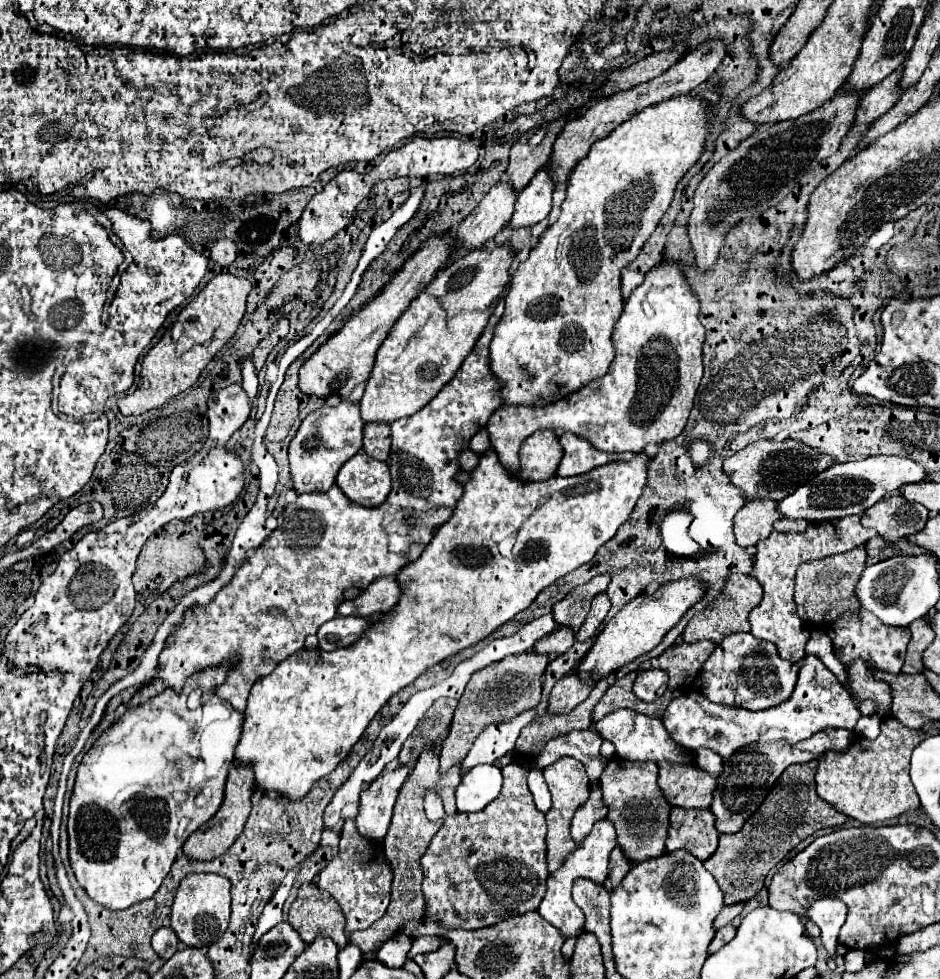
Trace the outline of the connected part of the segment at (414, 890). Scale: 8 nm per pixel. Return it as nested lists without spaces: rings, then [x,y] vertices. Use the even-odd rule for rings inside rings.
[[[427,745],[423,749],[423,753],[419,755],[417,759],[417,765],[413,767],[413,771],[409,773],[407,781],[403,783],[401,791],[399,791],[399,797],[397,797],[397,803],[395,803],[395,811],[393,811],[393,819],[391,819],[391,825],[389,825],[389,831],[385,835],[385,857],[387,861],[391,863],[393,867],[393,891],[391,891],[391,903],[387,907],[387,913],[375,921],[371,927],[363,929],[363,931],[355,931],[351,933],[351,943],[357,945],[363,953],[371,951],[375,947],[375,943],[383,937],[383,935],[389,935],[393,937],[395,931],[399,931],[399,927],[407,921],[407,919],[417,919],[417,917],[423,917],[425,913],[425,907],[427,907],[427,901],[423,897],[423,891],[421,891],[421,881],[423,881],[423,871],[421,871],[421,857],[423,853],[427,851],[433,835],[441,829],[443,821],[429,821],[425,817],[425,809],[423,809],[423,795],[427,789],[437,789],[441,799],[443,799],[443,805],[445,805],[445,813],[457,813],[457,807],[455,807],[455,787],[459,785],[461,781],[461,763],[453,765],[447,773],[439,773],[439,751],[435,749],[435,745]]]

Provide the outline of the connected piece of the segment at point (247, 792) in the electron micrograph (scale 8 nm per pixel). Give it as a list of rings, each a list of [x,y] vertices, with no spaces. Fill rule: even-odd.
[[[243,765],[231,767],[229,777],[227,777],[227,789],[225,789],[225,799],[223,799],[221,809],[203,827],[199,827],[199,831],[195,831],[185,841],[183,853],[189,855],[191,859],[203,859],[203,861],[205,859],[215,859],[221,853],[225,853],[235,843],[235,839],[239,837],[239,833],[245,827],[245,821],[247,821],[247,817],[251,813],[251,795],[253,795],[253,791],[255,791],[253,769],[251,767],[243,767]]]

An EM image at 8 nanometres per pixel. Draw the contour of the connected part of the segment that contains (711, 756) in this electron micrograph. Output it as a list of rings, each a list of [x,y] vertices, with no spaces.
[[[701,747],[701,749],[695,751],[695,759],[697,759],[697,765],[699,765],[699,767],[703,767],[703,769],[709,771],[711,775],[719,777],[719,771],[723,769],[723,767],[721,767],[723,759],[719,759],[719,755],[717,755],[715,751]]]

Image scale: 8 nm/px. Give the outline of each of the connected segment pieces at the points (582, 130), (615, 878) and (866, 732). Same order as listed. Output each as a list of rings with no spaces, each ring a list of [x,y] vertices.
[[[711,39],[703,45],[699,45],[697,49],[689,51],[679,63],[675,63],[673,67],[669,67],[663,75],[641,83],[639,87],[633,87],[631,91],[621,91],[619,95],[611,95],[607,99],[595,101],[583,115],[569,119],[567,127],[561,131],[561,135],[557,137],[555,145],[553,145],[553,155],[551,155],[551,169],[553,169],[553,181],[555,185],[567,185],[567,177],[573,169],[575,163],[579,163],[579,159],[583,159],[587,155],[587,151],[591,149],[591,145],[603,137],[607,137],[615,127],[619,127],[621,123],[625,123],[631,115],[635,115],[635,111],[641,111],[643,107],[651,107],[655,103],[661,103],[663,99],[675,95],[675,93],[683,93],[683,91],[693,91],[697,89],[701,83],[705,83],[713,71],[721,65],[721,61],[727,55],[727,47],[721,39]]]
[[[615,847],[611,851],[611,863],[609,863],[609,887],[615,887],[615,883],[619,883],[619,879],[623,879],[623,875],[627,875],[629,869],[631,861],[625,857],[621,847]]]
[[[877,714],[862,716],[856,724],[855,733],[867,739],[875,739],[880,733],[881,718]]]

